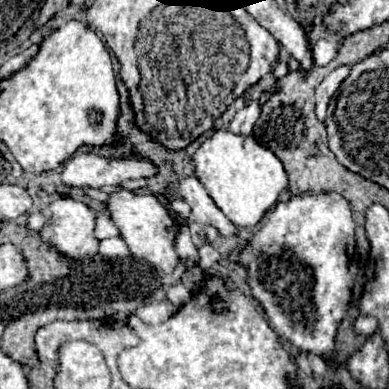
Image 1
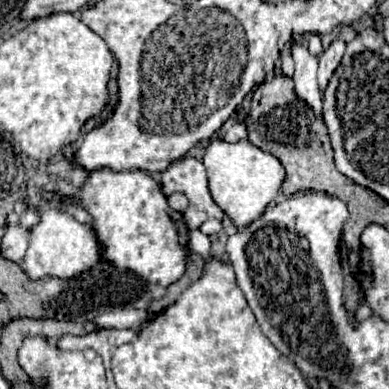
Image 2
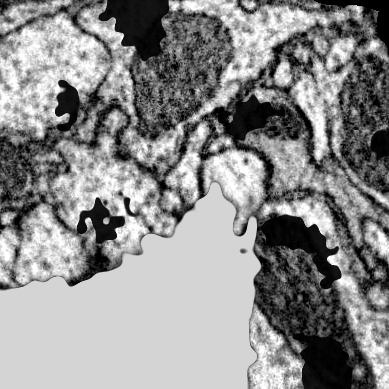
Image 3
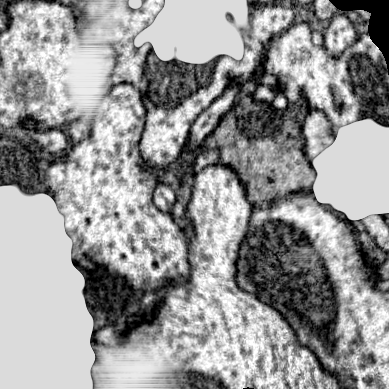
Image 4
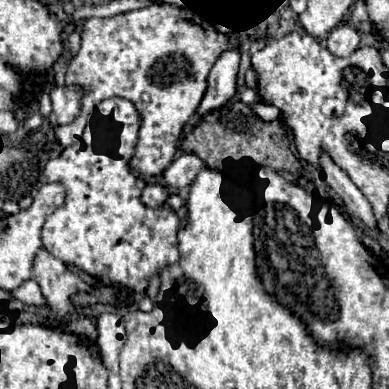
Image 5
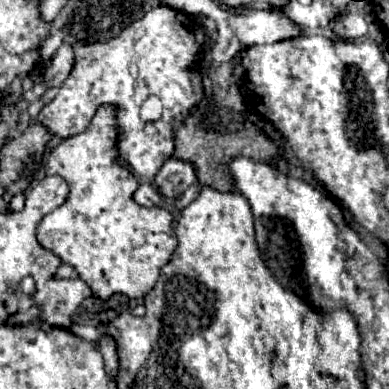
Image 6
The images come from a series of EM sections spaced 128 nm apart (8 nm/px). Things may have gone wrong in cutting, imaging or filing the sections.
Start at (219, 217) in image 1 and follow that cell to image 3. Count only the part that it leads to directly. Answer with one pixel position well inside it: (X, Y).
(184, 177)

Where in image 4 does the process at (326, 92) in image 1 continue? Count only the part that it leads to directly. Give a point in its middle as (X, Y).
(341, 33)

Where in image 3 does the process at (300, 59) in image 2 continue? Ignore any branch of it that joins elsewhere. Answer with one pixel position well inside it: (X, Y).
(305, 94)

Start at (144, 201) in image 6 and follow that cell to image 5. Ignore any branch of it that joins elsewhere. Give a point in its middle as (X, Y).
(154, 196)

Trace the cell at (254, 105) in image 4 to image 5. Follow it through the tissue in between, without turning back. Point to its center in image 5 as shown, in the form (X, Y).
(231, 143)

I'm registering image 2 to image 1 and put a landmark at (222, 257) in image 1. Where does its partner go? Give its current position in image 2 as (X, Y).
(226, 255)

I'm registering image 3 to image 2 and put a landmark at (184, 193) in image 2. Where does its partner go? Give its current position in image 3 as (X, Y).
(181, 194)

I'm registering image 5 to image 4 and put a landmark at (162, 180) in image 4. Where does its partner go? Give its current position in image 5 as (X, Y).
(160, 182)

